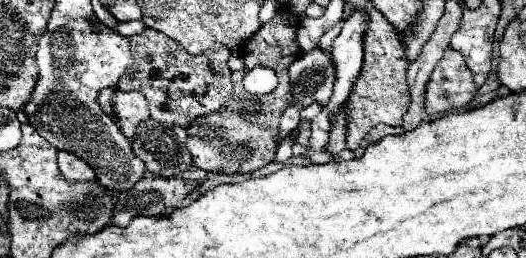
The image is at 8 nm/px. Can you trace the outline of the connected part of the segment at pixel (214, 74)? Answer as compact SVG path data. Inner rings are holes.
M145 27L141 33L129 37L131 51L135 57L133 67L121 77L119 91L141 91L151 109L151 117L165 127L189 127L193 119L221 111L231 101L231 69L227 61L231 51L223 43L215 43L201 55L189 55L179 43L169 39L165 33Z

